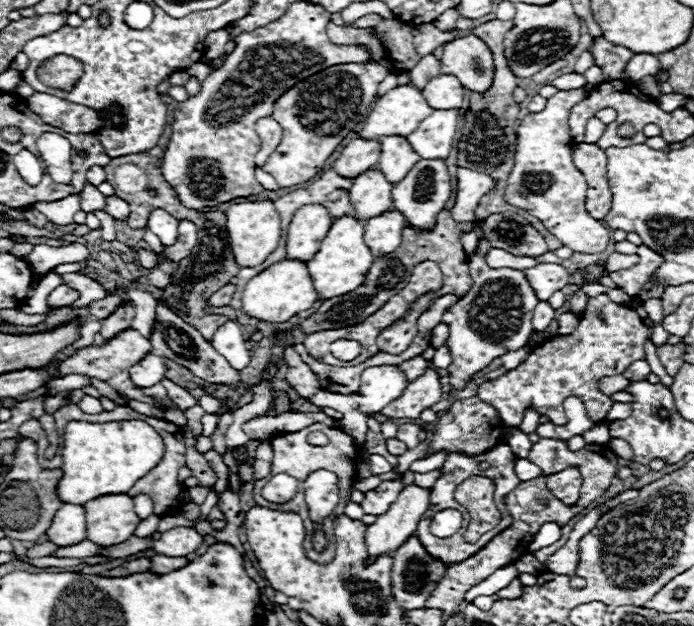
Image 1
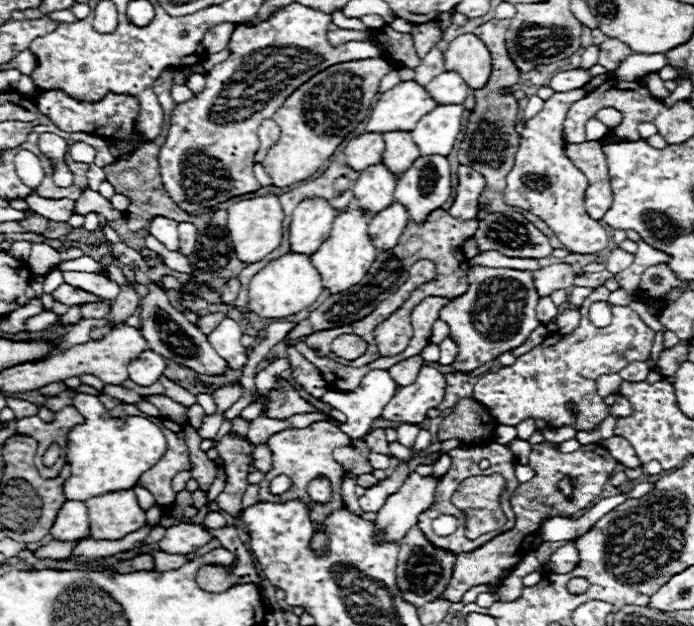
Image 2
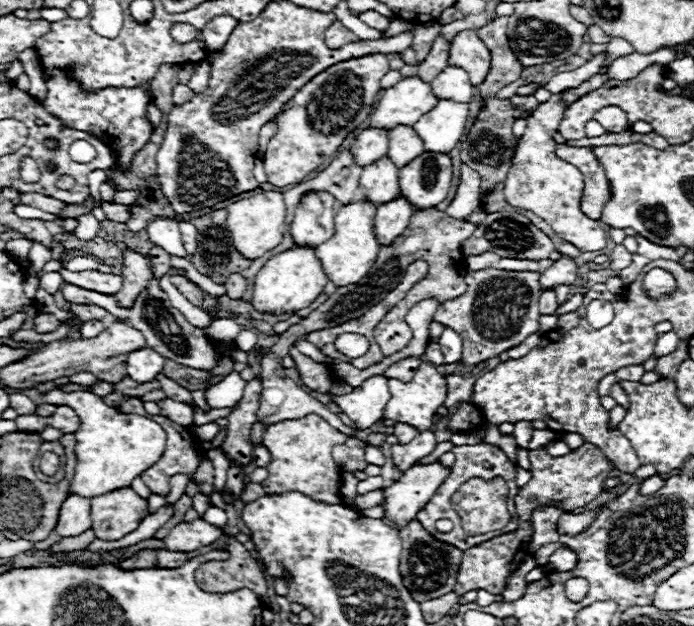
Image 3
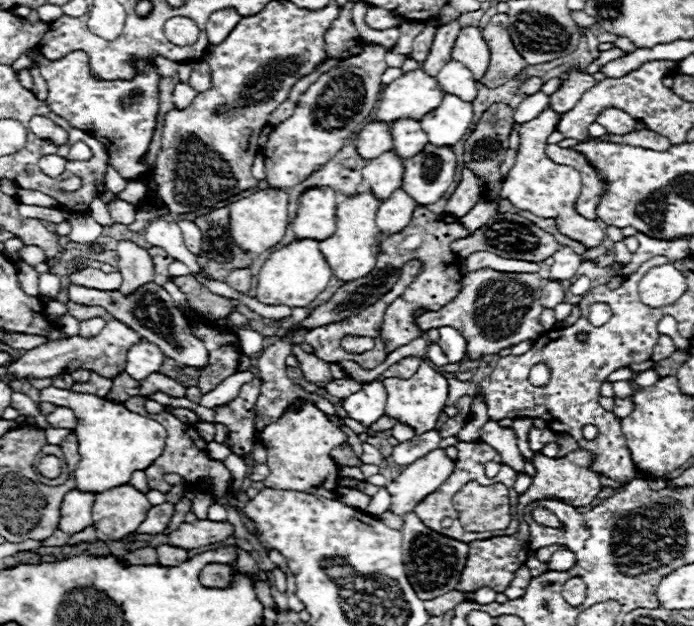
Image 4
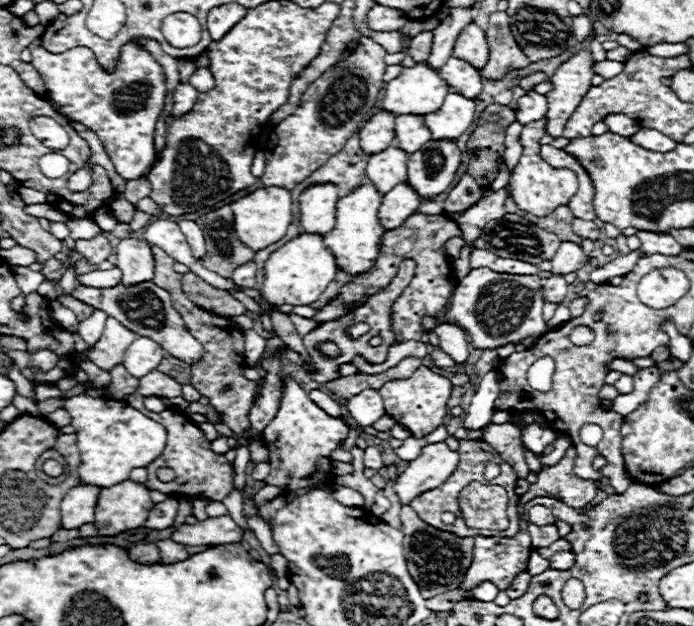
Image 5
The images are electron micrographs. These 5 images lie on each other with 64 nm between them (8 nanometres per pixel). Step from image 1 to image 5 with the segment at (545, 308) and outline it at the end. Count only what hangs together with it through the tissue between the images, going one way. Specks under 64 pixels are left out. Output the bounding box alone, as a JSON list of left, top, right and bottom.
[542,274,568,302]

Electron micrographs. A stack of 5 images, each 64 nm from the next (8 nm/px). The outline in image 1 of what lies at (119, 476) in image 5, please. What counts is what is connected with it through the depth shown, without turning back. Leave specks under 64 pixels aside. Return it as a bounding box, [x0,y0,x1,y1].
[58,394,164,504]

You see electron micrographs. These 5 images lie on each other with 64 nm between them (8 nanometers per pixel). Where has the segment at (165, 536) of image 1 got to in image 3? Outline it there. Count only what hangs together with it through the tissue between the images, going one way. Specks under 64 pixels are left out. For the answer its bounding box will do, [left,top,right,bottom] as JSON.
[164,518,224,552]

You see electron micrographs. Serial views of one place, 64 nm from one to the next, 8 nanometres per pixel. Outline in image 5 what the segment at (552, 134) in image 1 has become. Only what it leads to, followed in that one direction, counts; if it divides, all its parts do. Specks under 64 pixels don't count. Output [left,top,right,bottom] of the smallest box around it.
[510,118,600,240]

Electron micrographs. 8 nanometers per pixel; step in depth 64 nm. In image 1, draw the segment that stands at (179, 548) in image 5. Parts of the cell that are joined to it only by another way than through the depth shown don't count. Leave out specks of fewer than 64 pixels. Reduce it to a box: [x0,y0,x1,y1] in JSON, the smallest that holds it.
[152,554,188,574]

